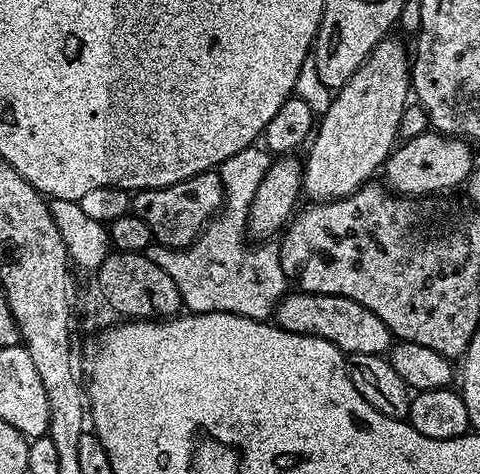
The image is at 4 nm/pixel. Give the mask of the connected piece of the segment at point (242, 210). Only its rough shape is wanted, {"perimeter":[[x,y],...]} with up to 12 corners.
{"perimeter":[[272,162],[223,163],[223,208],[189,247],[151,243],[193,314],[267,320],[287,292],[278,243],[247,251]]}

